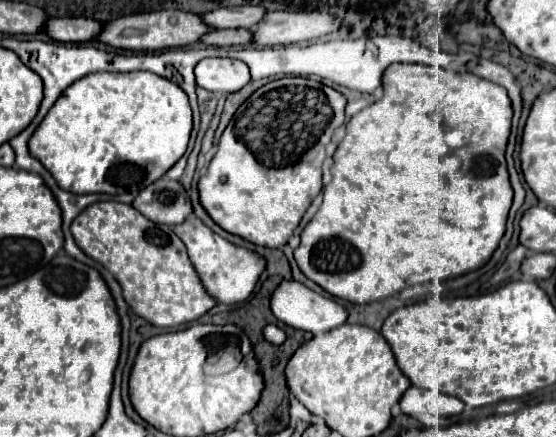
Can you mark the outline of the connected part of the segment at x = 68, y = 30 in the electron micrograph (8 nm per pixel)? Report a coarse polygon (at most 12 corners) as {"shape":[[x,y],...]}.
{"shape":[[50,18],[44,32],[58,42],[92,42],[92,18]]}

